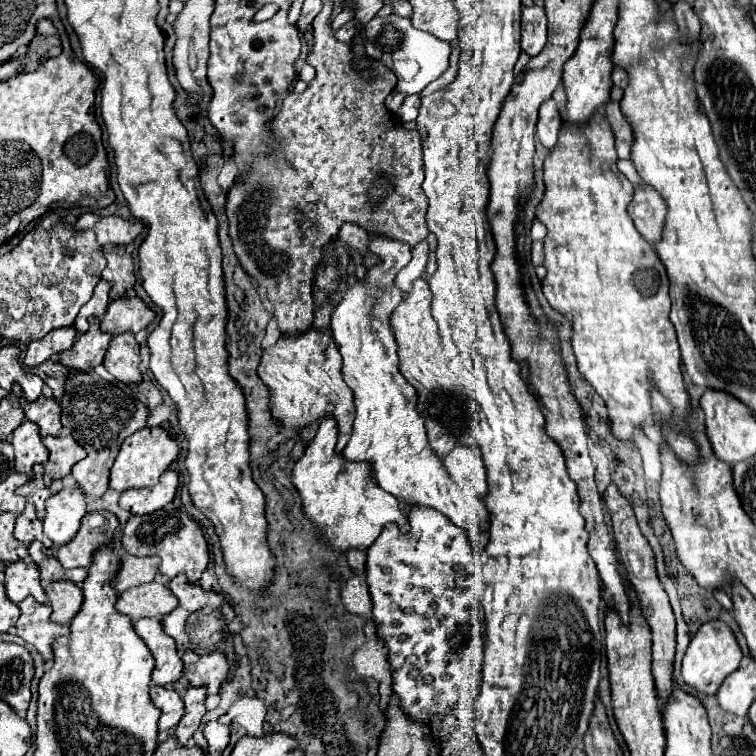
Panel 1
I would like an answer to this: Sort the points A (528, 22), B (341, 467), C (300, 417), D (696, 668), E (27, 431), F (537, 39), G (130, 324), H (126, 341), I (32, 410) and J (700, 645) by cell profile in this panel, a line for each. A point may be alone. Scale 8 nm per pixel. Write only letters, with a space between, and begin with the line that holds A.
A F
B
C
D J
E
G
H
I

